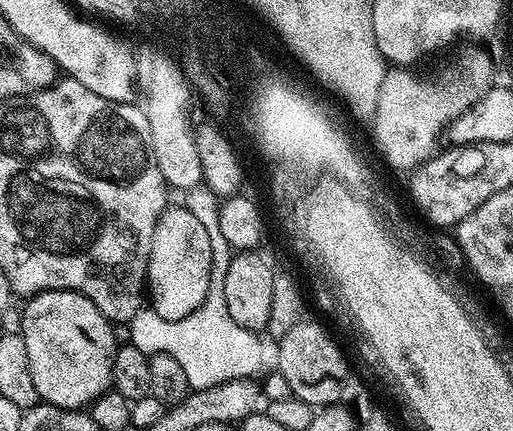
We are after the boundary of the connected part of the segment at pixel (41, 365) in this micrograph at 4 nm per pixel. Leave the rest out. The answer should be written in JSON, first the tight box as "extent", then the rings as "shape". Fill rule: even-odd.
{"extent":[19,289,119,410],"shape":[[[70,289],[35,293],[24,304],[19,332],[27,343],[27,359],[31,363],[31,379],[35,379],[38,398],[60,409],[84,410],[96,397],[110,392],[113,355],[119,348],[119,341],[113,338],[114,326],[101,314],[99,307]]]}

